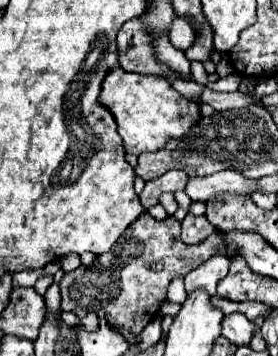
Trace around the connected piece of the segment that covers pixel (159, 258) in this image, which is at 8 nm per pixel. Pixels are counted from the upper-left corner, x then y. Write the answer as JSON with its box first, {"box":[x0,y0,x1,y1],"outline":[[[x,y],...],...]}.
{"box":[59,213,227,333],"outline":[[[143,213],[125,231],[125,235],[121,235],[113,251],[95,257],[89,267],[81,265],[79,269],[63,275],[59,281],[61,309],[71,311],[77,317],[85,317],[91,309],[105,309],[109,325],[123,325],[133,333],[141,333],[143,327],[157,315],[171,279],[185,277],[213,255],[225,253],[227,249],[223,245],[223,233],[219,231],[197,245],[185,245],[181,241],[181,223],[175,217],[157,221]]]}

